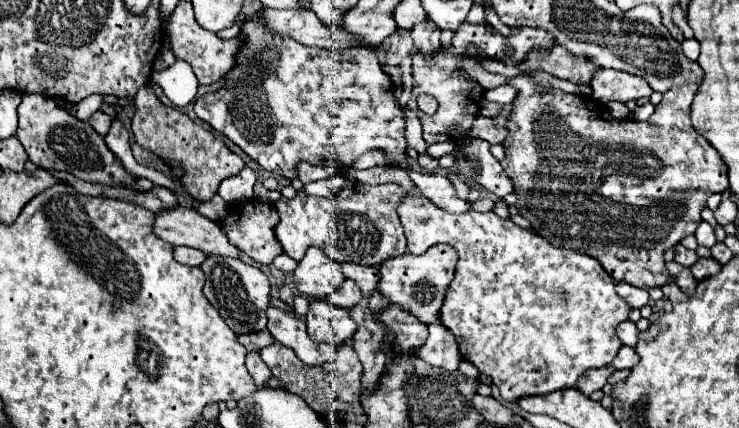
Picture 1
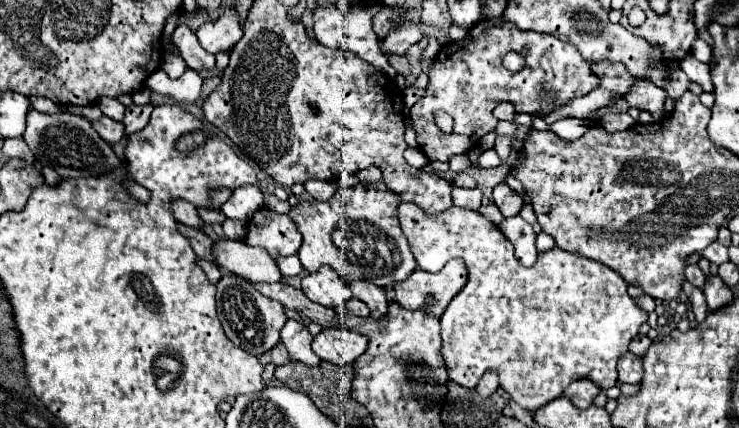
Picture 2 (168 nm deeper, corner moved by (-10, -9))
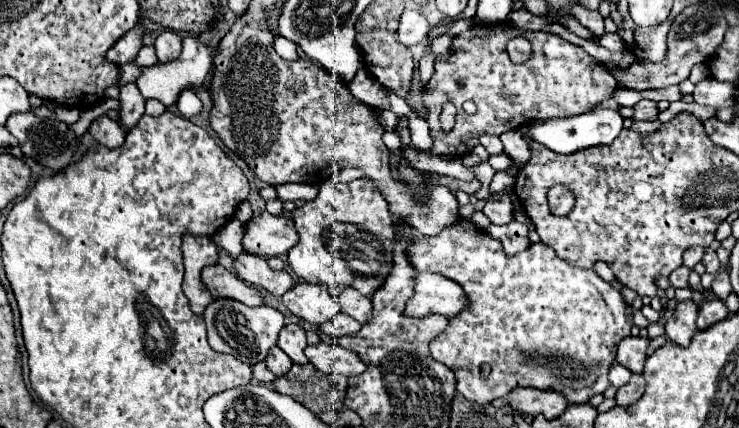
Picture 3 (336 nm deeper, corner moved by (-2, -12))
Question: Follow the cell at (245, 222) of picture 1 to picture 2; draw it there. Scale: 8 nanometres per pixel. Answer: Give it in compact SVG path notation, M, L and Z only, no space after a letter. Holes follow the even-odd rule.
M259 209L247 225L247 245L267 249L275 259L295 255L301 247L301 233L289 215L279 215L271 209Z

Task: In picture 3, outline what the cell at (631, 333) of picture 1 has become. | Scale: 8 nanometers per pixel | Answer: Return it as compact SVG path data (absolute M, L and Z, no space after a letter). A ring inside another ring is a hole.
M623 338L619 342L619 348L617 348L617 362L623 364L625 368L629 368L631 372L641 372L643 366L645 366L645 350L647 350L647 340L645 338Z

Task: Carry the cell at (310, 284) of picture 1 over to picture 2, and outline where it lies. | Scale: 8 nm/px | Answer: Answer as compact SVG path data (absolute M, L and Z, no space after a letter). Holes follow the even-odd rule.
M321 265L319 271L303 277L301 289L313 303L333 309L351 299L351 289L341 281L341 277L329 265Z

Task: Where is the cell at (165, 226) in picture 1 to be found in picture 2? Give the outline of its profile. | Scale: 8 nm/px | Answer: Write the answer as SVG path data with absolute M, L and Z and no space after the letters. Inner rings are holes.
M219 239L211 247L211 255L219 267L239 277L245 277L253 283L281 281L277 263L269 257L269 253L263 247L251 247L243 241Z

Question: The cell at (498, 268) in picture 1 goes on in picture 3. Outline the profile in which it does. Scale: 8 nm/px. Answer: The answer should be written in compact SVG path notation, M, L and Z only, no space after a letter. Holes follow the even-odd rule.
M459 220L457 224L453 224L451 228L445 228L439 236L423 236L419 234L415 228L411 226L401 226L403 232L407 232L407 236L413 240L413 244L409 246L409 256L411 256L411 264L413 268L417 268L417 272L439 272L441 276L447 276L449 280L457 282L467 298L469 298L469 308L465 312L459 314L459 318L455 320L449 320L449 326L445 328L445 332L441 336L437 336L433 342L431 342L431 356L445 364L447 368L451 368L457 376L457 392L463 394L467 400L471 402L477 402L477 404L489 404L493 402L495 398L501 398L505 394L509 394L513 388L519 388L519 386L529 386L529 388L539 388L539 390L553 390L553 392L559 392L565 396L565 400L569 404L585 404L591 396L595 394L603 394L607 388L609 388L609 378L607 378L607 372L615 360L615 352L617 352L617 344L631 336L631 328L633 328L633 308L629 304L625 304L623 296L605 280L601 280L597 276L595 270L583 270L583 268L575 268L575 266L569 266L565 264L563 260L559 260L555 256L555 252L545 246L543 242L539 244L531 244L527 250L515 254L515 256L507 256L501 248L501 244L497 240L491 240L491 236L487 236L483 230L479 230L473 222L467 222L467 220ZM483 366L489 366L491 372L489 376L481 376L481 368Z

